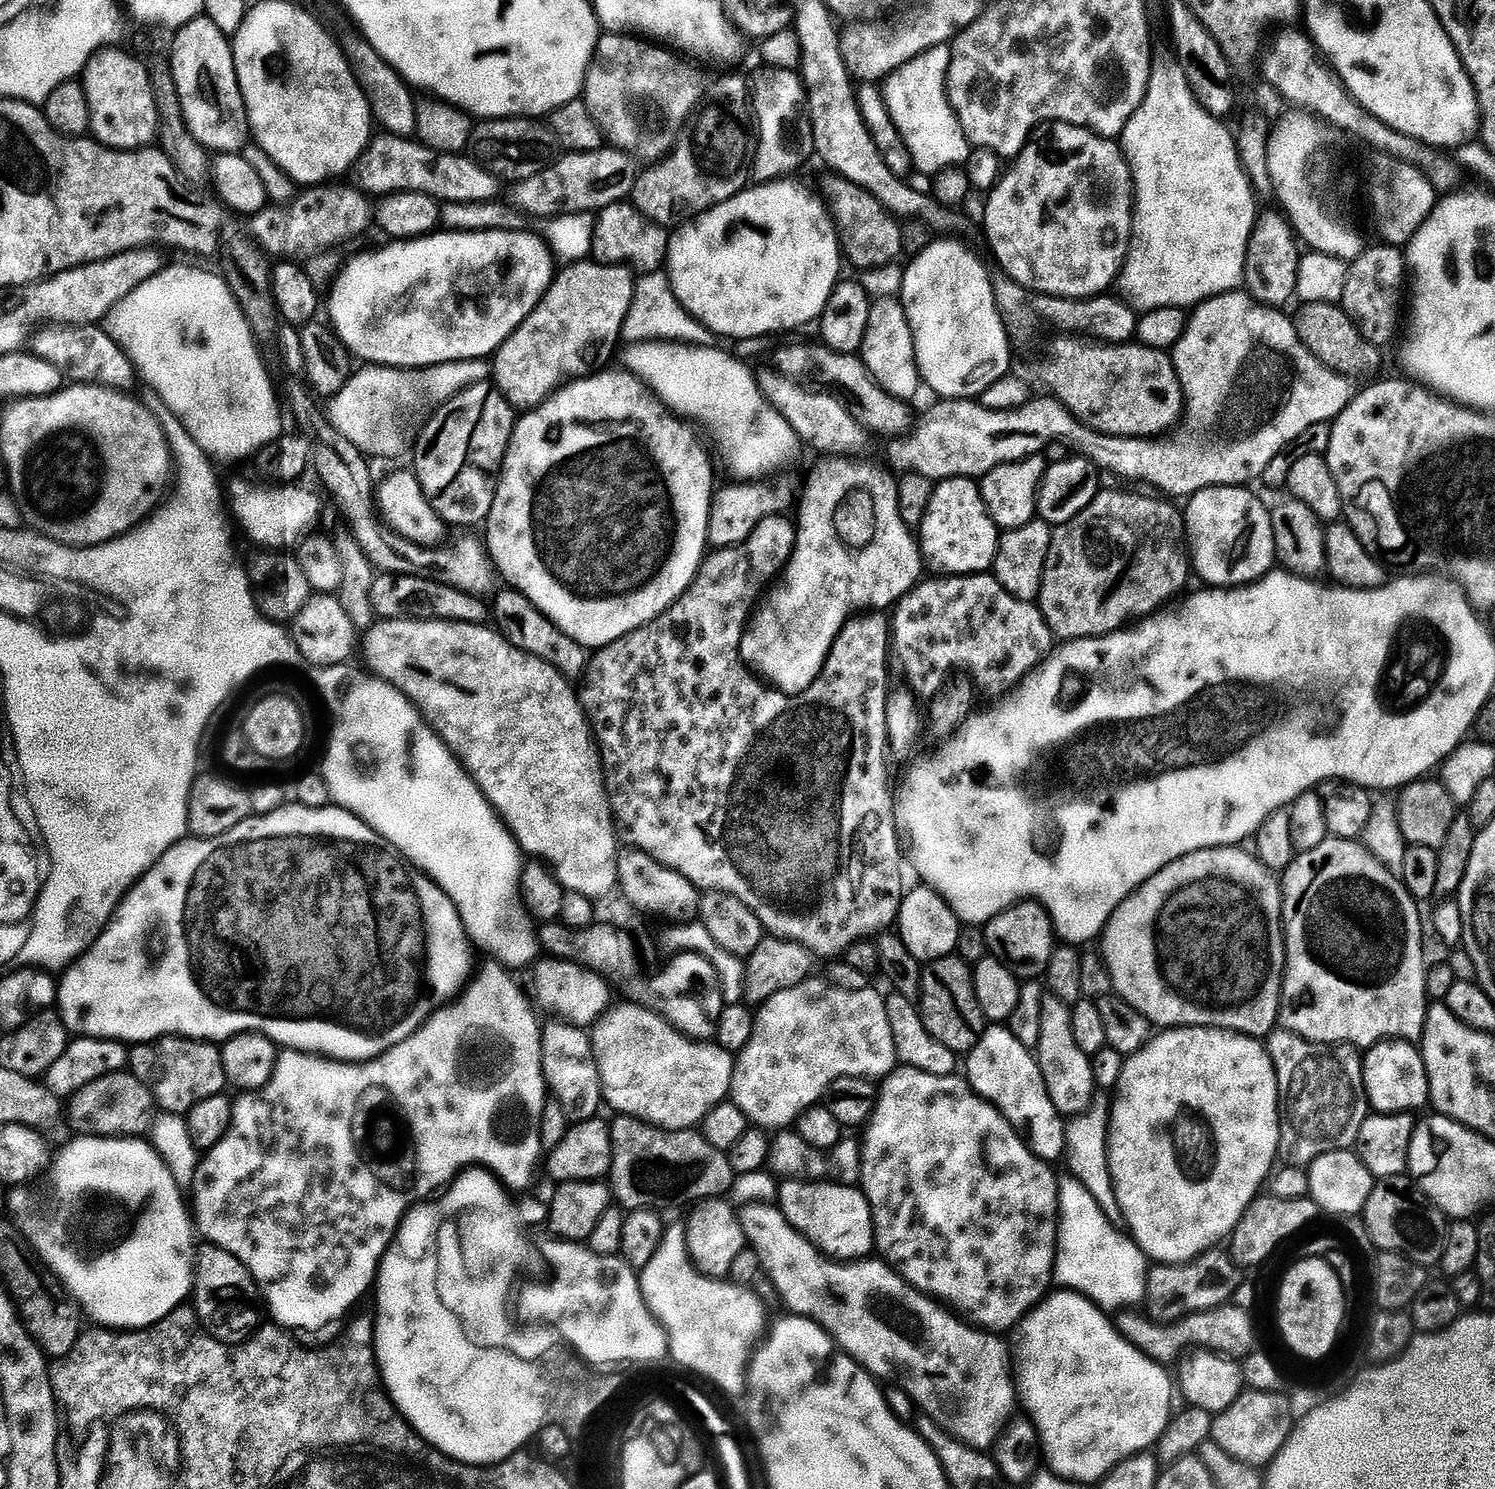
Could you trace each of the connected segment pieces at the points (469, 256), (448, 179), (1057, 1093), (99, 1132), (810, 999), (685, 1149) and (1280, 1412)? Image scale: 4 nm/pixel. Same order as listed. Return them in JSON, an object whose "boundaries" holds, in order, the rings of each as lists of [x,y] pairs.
{"boundaries":[[[[437,230],[431,236],[421,236],[419,240],[398,240],[388,242],[385,248],[376,248],[373,252],[360,252],[340,273],[336,276],[336,281],[332,284],[332,293],[326,296],[326,308],[328,304],[328,316],[332,319],[332,328],[336,331],[338,339],[344,343],[344,348],[352,356],[364,360],[368,366],[383,366],[385,368],[429,368],[435,364],[444,364],[452,361],[450,352],[436,352],[436,306],[444,300],[444,296],[448,294],[448,290],[452,288],[454,280],[458,274],[472,274],[472,272],[480,272],[484,268],[488,268],[490,264],[494,264],[498,260],[498,256],[502,256],[510,246],[542,246],[545,239],[538,234],[532,234],[528,230],[521,231],[482,231],[482,232],[466,232]]],[[[373,135],[367,150],[354,169],[359,187],[372,198],[394,196],[398,192],[417,192],[433,196],[445,205],[495,201],[502,187],[499,176],[488,172],[468,154],[435,152],[425,144],[403,136]]],[[[1051,994],[1045,995],[1042,1002],[1041,1036],[1034,1049],[1036,1061],[1046,1078],[1046,1088],[1050,1090],[1050,1098],[1054,1098],[1054,1106],[1065,1118],[1080,1116],[1087,1111],[1098,1089],[1096,1076],[1092,1073],[1093,1061],[1074,1042],[1071,1016],[1072,1009],[1069,1005]]],[[[123,1070],[106,1074],[77,1091],[70,1098],[69,1114],[79,1135],[99,1136],[100,1139],[138,1138],[151,1131],[156,1107],[149,1088],[131,1071]]],[[[806,979],[798,986],[787,988],[778,994],[774,994],[766,1003],[759,1005],[758,1011],[755,1013],[756,1025],[754,1026],[754,1034],[750,1038],[750,1042],[736,1056],[736,1070],[732,1079],[730,1100],[736,1107],[743,1110],[745,1116],[748,1117],[749,1121],[755,1127],[765,1130],[791,1129],[803,1112],[807,1111],[808,1108],[819,1105],[823,1101],[829,1086],[838,1077],[861,1076],[862,1078],[876,1082],[895,1072],[898,1067],[896,1051],[894,1050],[894,1033],[890,1031],[890,1022],[886,1019],[885,997],[883,995],[879,996],[874,990],[875,987],[872,986],[852,991],[843,987],[837,987],[827,979],[816,979]]],[[[635,1116],[615,1117],[612,1120],[612,1150],[613,1160],[610,1173],[611,1195],[615,1203],[620,1206],[629,1204],[629,1209],[638,1208],[659,1209],[659,1204],[688,1204],[691,1200],[705,1202],[724,1198],[731,1193],[732,1184],[737,1175],[730,1166],[730,1158],[725,1149],[714,1146],[705,1138],[703,1131],[683,1128],[682,1130],[670,1130],[669,1128],[655,1128],[647,1124],[645,1120],[638,1120]]],[[[1245,1391],[1226,1411],[1213,1419],[1211,1439],[1222,1450],[1248,1465],[1262,1468],[1270,1464],[1295,1427],[1296,1418],[1291,1410],[1290,1398],[1282,1395],[1279,1391]]]]}

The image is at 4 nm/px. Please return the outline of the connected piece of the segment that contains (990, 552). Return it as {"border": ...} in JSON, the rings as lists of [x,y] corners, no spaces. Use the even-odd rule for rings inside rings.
{"border":[[[955,476],[953,480],[939,481],[933,487],[929,506],[918,529],[918,543],[927,567],[936,571],[933,573],[945,576],[975,576],[987,573],[993,567],[1001,535],[1001,529],[996,527],[984,504],[979,483],[966,476]]]}

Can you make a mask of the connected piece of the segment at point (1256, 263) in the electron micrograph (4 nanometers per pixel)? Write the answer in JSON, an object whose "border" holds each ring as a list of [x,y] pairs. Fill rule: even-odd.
{"border":[[[1261,215],[1257,219],[1256,229],[1252,232],[1246,250],[1243,287],[1260,304],[1264,304],[1268,308],[1283,309],[1284,304],[1297,299],[1302,257],[1302,250],[1299,247],[1301,248],[1301,245],[1294,235],[1294,229],[1283,215]]]}

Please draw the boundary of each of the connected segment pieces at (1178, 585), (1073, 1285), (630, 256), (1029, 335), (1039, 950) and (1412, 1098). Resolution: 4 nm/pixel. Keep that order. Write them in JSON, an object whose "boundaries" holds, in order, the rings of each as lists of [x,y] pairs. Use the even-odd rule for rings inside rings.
{"boundaries":[[[[1101,490],[1082,514],[1053,531],[1044,573],[1041,574],[1038,607],[1055,639],[1067,642],[1109,636],[1129,622],[1139,622],[1161,611],[1181,595],[1179,592],[1188,584],[1188,572],[1190,576],[1186,525],[1181,509],[1167,504],[1172,503],[1167,499],[1160,499],[1135,496],[1132,492]]],[[[1071,1176],[1059,1179],[1059,1242],[1056,1252],[1055,1281],[1069,1291],[1079,1292],[1096,1307],[1107,1311],[1120,1310],[1142,1302],[1146,1296],[1150,1262],[1143,1251],[1125,1233],[1120,1234],[1116,1226],[1103,1213],[1094,1196],[1086,1186]]],[[[620,201],[601,209],[595,217],[591,257],[599,264],[631,264],[637,273],[650,274],[659,271],[667,261],[669,231],[652,223],[635,205]]],[[[1020,316],[1009,319],[1006,325],[1011,347],[1024,355],[1029,374],[1089,432],[1156,438],[1181,419],[1184,387],[1165,349],[1148,348],[1139,342],[1089,342],[1076,334],[1056,334],[1053,340],[1043,340],[1036,336],[1035,326]]],[[[1021,901],[1005,908],[984,926],[989,950],[999,961],[1022,980],[1041,977],[1056,949],[1055,929],[1043,905],[1035,901]]],[[[1384,1040],[1367,1049],[1364,1056],[1364,1092],[1372,1103],[1371,1111],[1406,1112],[1416,1114],[1419,1108],[1428,1108],[1428,1075],[1423,1051],[1406,1040]]]]}

